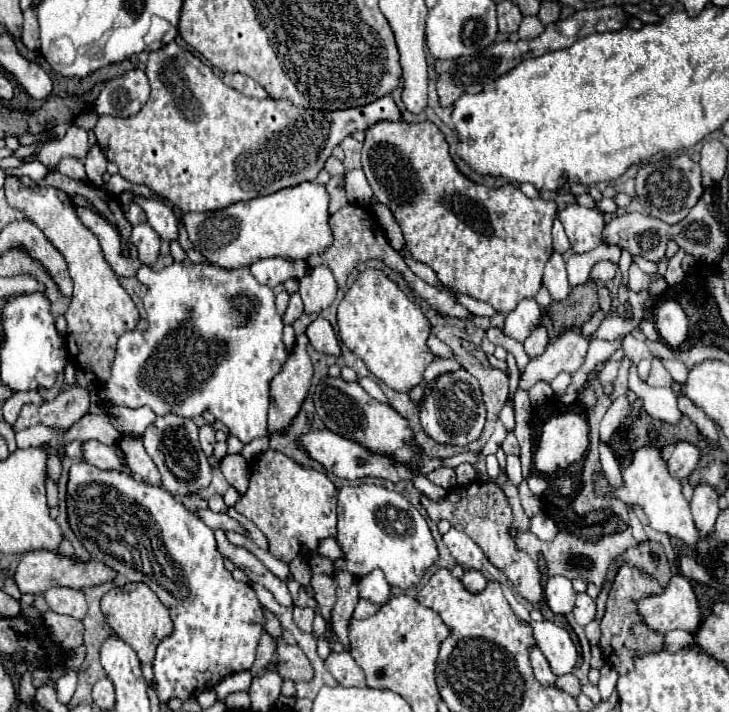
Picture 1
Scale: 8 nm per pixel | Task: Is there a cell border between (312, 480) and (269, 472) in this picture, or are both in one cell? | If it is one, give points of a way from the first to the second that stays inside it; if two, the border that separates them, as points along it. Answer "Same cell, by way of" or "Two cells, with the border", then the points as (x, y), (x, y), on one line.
Same cell, by way of (302, 476)

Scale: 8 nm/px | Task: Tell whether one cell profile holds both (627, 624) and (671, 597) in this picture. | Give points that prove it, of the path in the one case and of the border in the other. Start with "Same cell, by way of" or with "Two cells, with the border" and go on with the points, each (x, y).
Two cells, with the border (663, 588), (663, 592), (658, 595), (641, 597), (637, 601), (635, 615), (639, 616), (639, 619), (651, 631), (664, 636)

